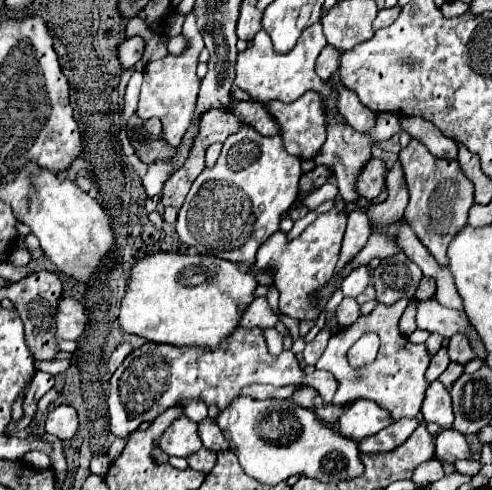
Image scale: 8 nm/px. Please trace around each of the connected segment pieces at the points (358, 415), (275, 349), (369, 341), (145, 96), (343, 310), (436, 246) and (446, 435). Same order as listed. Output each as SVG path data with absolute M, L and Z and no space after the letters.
M362 399L362 401L352 403L344 411L344 415L340 417L338 431L344 437L352 437L352 439L360 441L362 437L370 437L370 435L378 433L380 429L388 427L390 423L392 423L390 413L386 413L386 409L382 409L374 401Z
M274 327L265 328L263 330L263 333L269 352L274 356L278 356L283 351L282 336L277 332Z
M366 333L362 339L349 349L347 359L354 368L360 368L374 361L376 353L378 353L378 335L376 333Z
M194 13L186 15L182 35L188 45L180 55L166 55L164 59L158 59L158 61L152 61L146 65L138 111L136 111L140 119L152 119L152 117L162 119L162 139L170 147L178 147L186 129L190 127L190 121L192 121L192 115L196 109L196 95L198 95L198 87L200 87L196 67L198 67L198 55L204 49L204 41L196 27Z
M344 299L336 311L336 321L338 325L352 325L352 321L356 321L358 317L358 303L356 299Z
M412 139L410 145L400 151L398 159L404 167L404 175L410 191L410 203L404 211L406 221L410 223L422 245L426 245L430 255L438 261L438 265L444 267L448 265L448 257L446 257L448 243L466 225L468 211L474 205L474 187L464 177L458 161L444 161L430 155L426 147L416 139Z
M442 429L436 435L436 457L454 463L456 459L468 459L470 457L470 447L464 439L462 433L456 429Z

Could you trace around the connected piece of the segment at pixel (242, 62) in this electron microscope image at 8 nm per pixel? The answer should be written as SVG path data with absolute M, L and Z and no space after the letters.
M320 23L310 25L310 29L304 29L296 47L290 53L284 53L284 55L276 53L268 33L260 31L254 37L252 45L244 53L238 53L234 83L242 91L246 91L252 101L260 101L260 103L270 103L274 99L291 103L296 101L298 97L302 97L306 91L322 91L322 95L328 95L330 85L322 83L322 79L314 71L316 57L320 55L320 51L324 47L326 47L326 37L322 35L322 25Z

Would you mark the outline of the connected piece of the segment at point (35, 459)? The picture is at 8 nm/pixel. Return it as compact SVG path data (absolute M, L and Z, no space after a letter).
M28 451L28 453L24 455L24 461L26 461L28 465L36 467L36 469L40 469L40 467L50 467L50 459L48 459L48 455L42 453L42 451Z

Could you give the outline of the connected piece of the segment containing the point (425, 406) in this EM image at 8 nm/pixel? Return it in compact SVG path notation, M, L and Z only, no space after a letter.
M434 381L434 383L428 385L426 397L424 397L424 403L422 403L422 413L424 413L426 421L432 421L440 427L452 425L454 415L452 415L450 393L440 381Z

